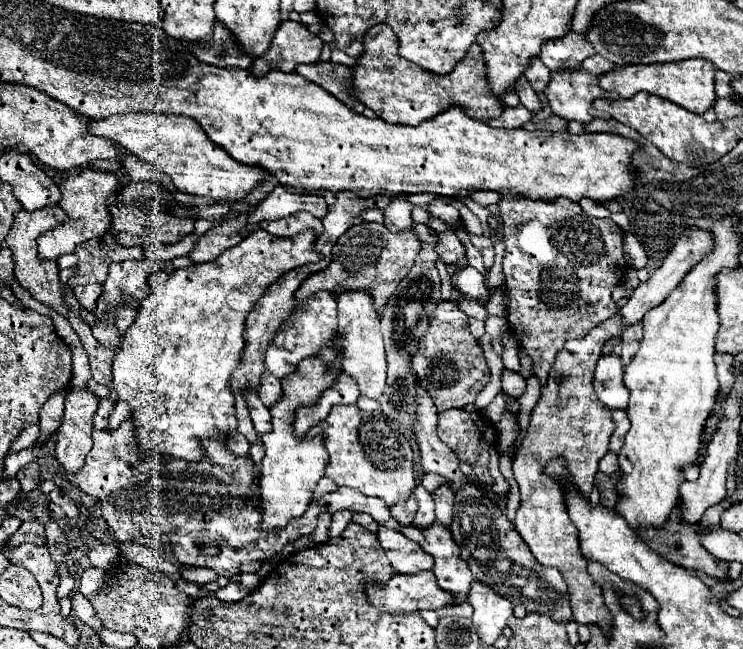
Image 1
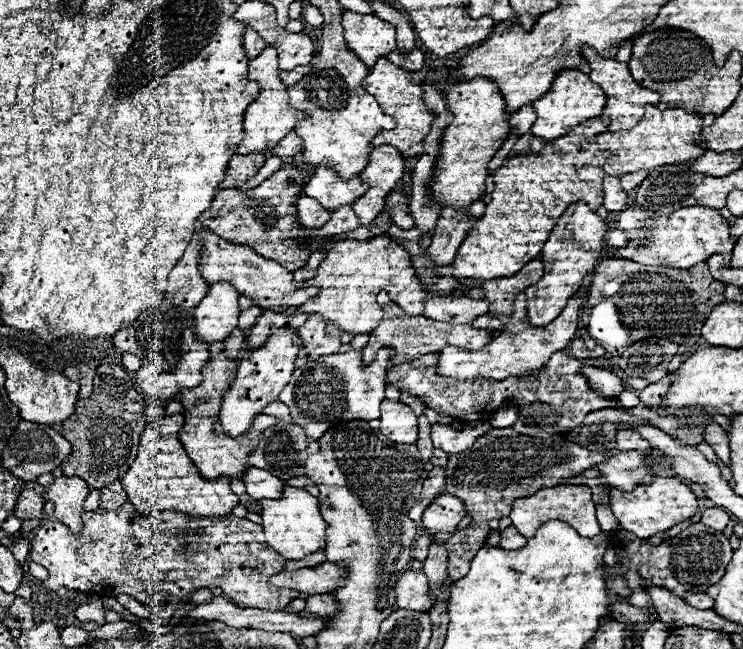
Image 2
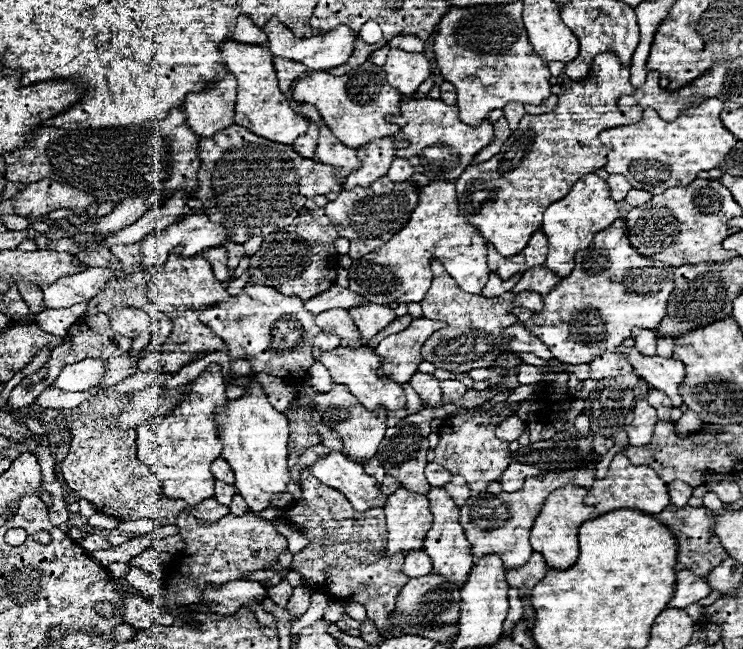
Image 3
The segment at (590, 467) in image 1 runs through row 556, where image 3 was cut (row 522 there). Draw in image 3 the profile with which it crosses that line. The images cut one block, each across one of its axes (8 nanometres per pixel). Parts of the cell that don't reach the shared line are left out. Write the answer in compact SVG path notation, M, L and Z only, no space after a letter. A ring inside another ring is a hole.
M564 486L564 488L556 490L548 496L540 516L536 518L536 522L532 526L532 532L530 532L530 544L536 552L540 552L546 558L548 568L566 570L580 556L578 528L584 524L584 520L590 520L590 514L592 514L592 508L584 506L584 502L582 502L586 494L588 494L586 488Z

